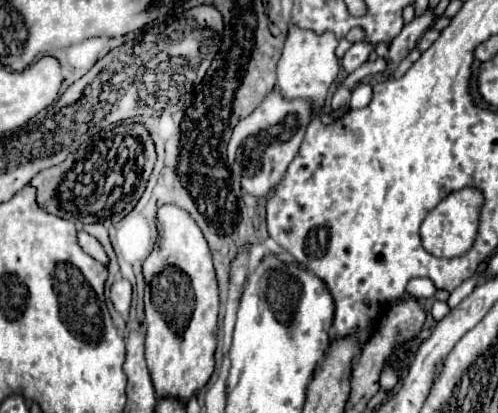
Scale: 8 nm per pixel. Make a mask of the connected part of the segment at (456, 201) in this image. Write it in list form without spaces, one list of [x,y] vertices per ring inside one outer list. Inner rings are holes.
[[[460,189],[450,193],[446,199],[442,199],[424,219],[420,235],[422,235],[422,245],[428,253],[436,257],[458,257],[464,255],[476,237],[476,227],[478,227],[478,215],[482,207],[482,193],[478,189]]]

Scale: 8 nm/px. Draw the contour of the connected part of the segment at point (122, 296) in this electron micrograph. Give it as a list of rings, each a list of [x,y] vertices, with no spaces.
[[[118,279],[114,281],[112,285],[112,291],[110,291],[110,299],[114,303],[114,309],[120,313],[120,315],[128,315],[130,311],[130,301],[132,301],[132,287],[126,279]]]

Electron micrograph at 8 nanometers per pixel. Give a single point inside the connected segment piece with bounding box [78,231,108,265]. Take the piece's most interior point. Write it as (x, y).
(91, 245)

